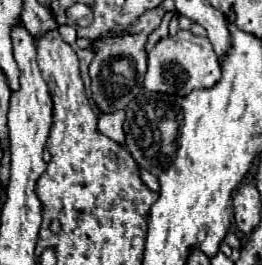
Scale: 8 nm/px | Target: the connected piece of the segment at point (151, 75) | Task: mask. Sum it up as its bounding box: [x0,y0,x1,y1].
[143,30,221,96]

